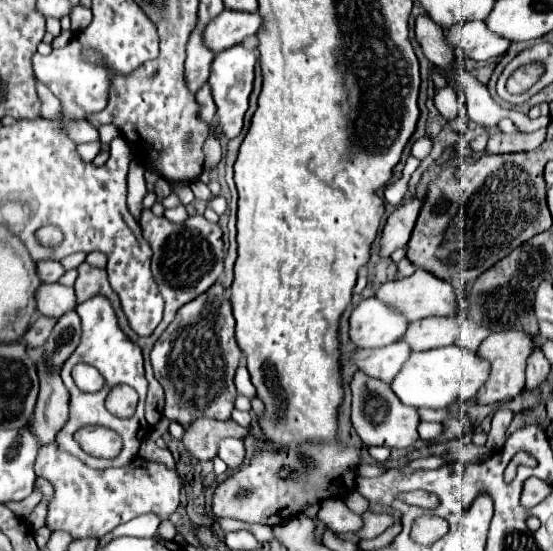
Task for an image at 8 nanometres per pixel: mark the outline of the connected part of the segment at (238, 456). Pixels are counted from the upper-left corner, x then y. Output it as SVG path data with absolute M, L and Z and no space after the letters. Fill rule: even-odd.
M227 438L221 442L219 446L219 458L231 468L239 468L245 460L245 446L243 446L243 440L237 440L237 438Z

